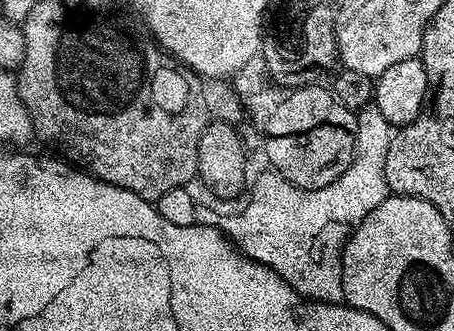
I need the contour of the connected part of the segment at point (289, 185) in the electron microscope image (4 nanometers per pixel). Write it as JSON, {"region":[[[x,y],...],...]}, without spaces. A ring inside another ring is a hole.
{"region":[[[375,105],[363,106],[355,119],[355,155],[349,168],[333,184],[320,190],[306,190],[274,172],[258,175],[250,206],[241,218],[226,221],[223,233],[244,256],[277,272],[303,297],[316,302],[343,302],[343,246],[361,220],[389,196],[383,173],[392,133],[389,120],[381,116]]]}

